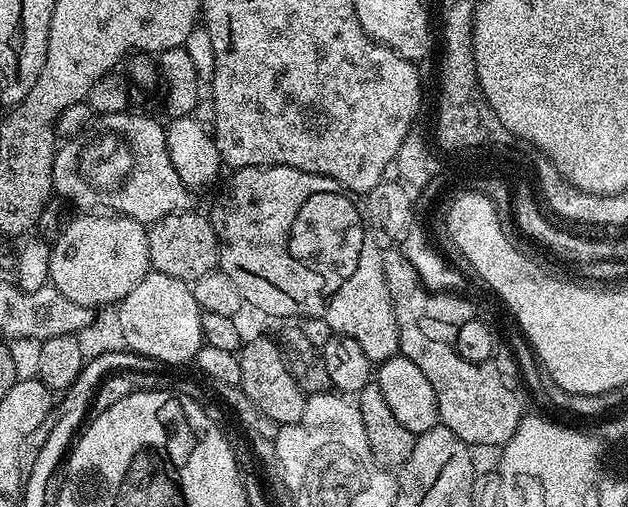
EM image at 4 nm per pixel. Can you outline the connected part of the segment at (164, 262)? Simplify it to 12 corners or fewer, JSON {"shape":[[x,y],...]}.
{"shape":[[171,212],[149,225],[153,271],[193,282],[218,268],[203,213]]}

